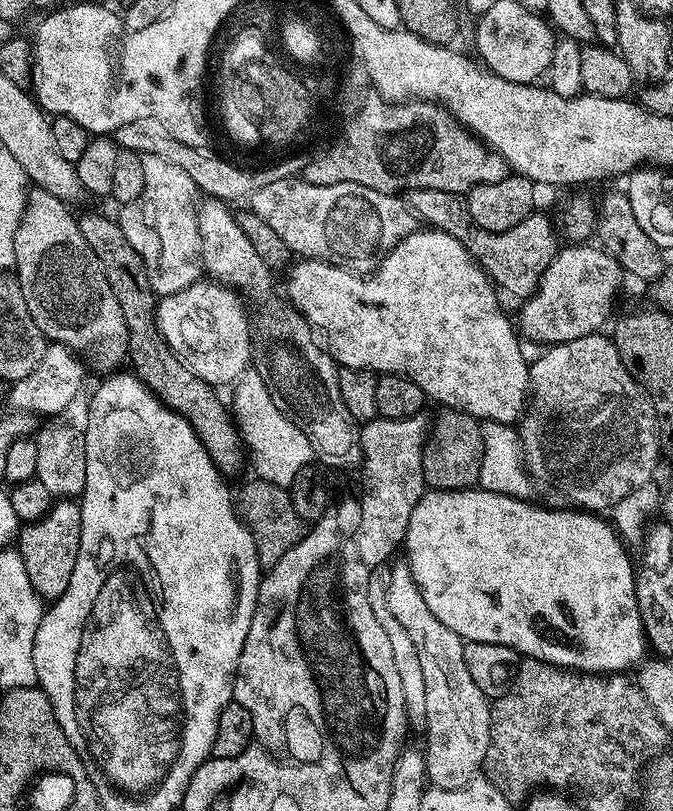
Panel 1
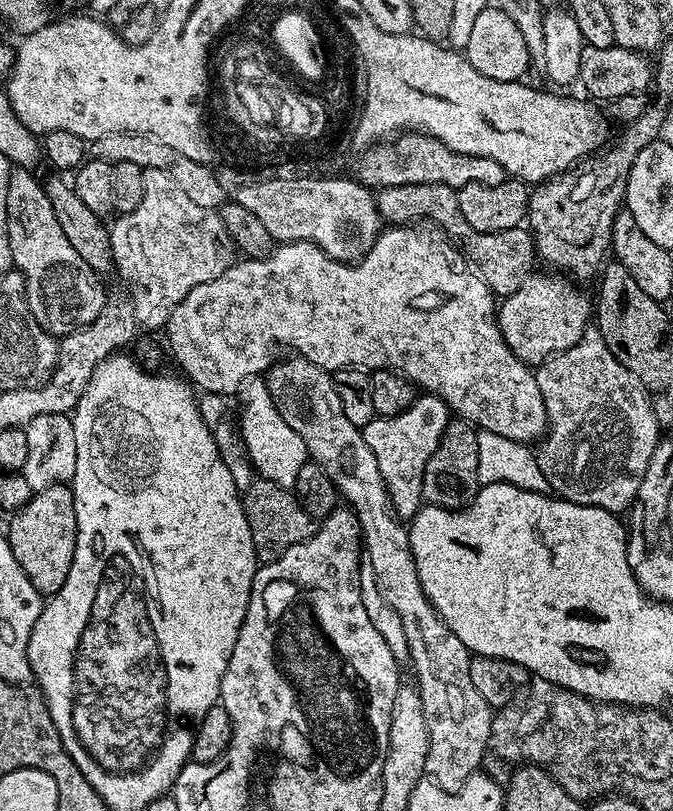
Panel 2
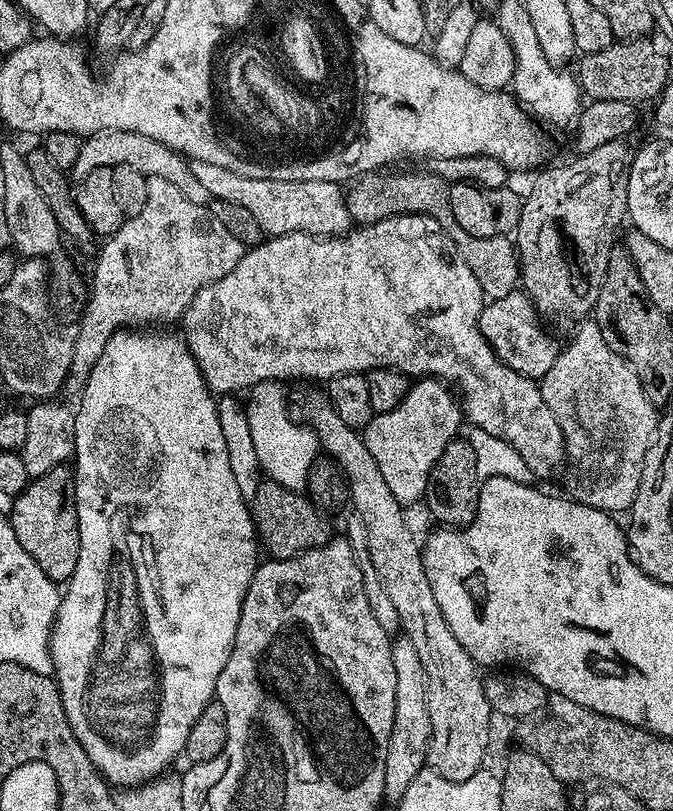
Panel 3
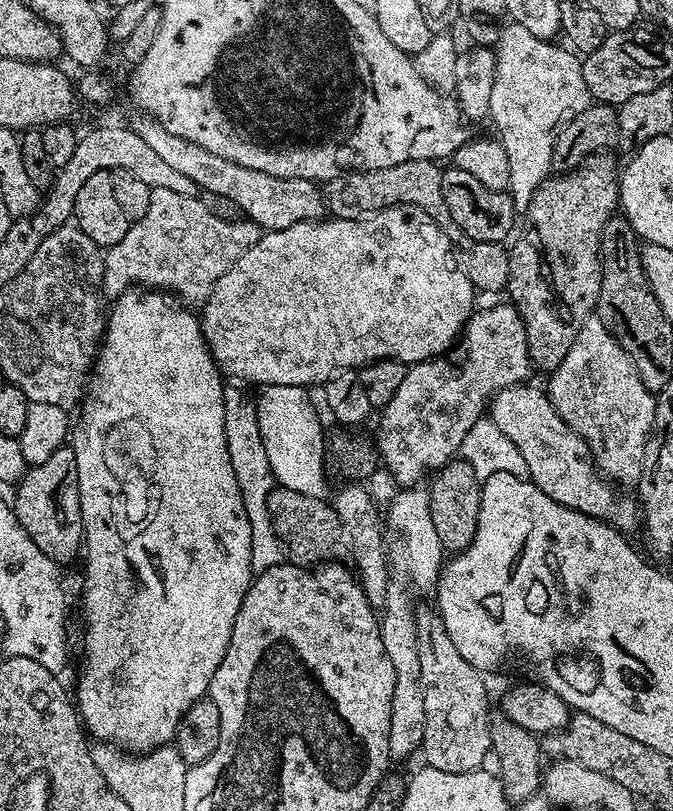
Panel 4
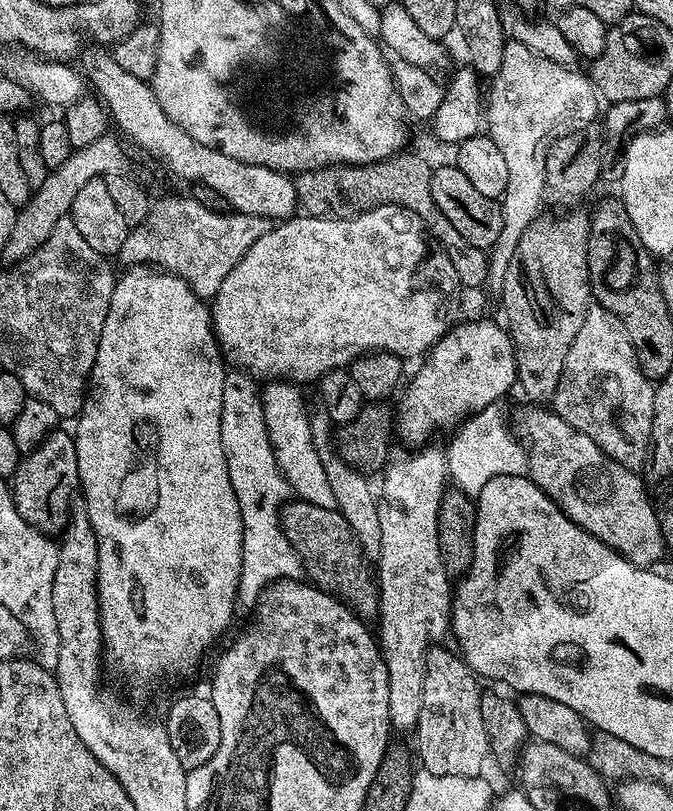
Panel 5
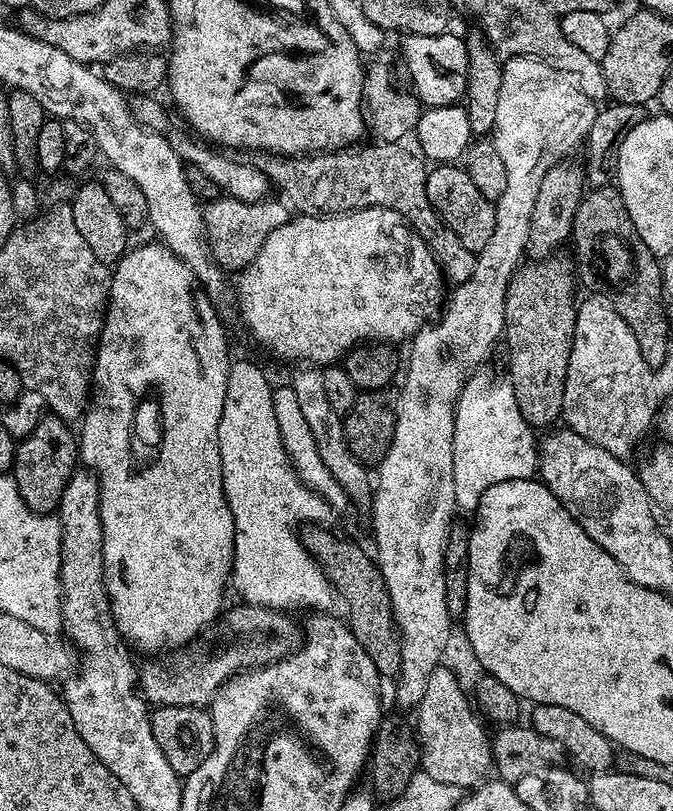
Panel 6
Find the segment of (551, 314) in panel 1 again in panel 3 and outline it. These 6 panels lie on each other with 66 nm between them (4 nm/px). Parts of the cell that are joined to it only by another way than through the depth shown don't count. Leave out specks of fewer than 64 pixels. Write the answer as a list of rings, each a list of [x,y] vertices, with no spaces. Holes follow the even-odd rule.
[[[523,290],[506,294],[506,298],[488,300],[480,311],[480,329],[494,350],[496,357],[518,374],[529,376],[537,382],[554,366],[562,347],[552,336],[540,336],[542,317]]]

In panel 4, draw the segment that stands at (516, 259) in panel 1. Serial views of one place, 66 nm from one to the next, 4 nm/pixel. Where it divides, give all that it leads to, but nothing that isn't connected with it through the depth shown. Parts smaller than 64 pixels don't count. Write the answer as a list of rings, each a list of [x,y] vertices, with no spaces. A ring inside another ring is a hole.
[[[411,160],[398,166],[386,166],[386,170],[369,172],[347,172],[323,185],[322,195],[327,211],[338,220],[359,220],[365,214],[392,208],[395,204],[418,206],[434,218],[437,226],[444,231],[446,238],[458,249],[460,268],[470,278],[473,289],[480,292],[501,292],[508,287],[509,249],[503,243],[478,242],[472,240],[450,218],[446,201],[442,199],[442,168],[434,160]]]

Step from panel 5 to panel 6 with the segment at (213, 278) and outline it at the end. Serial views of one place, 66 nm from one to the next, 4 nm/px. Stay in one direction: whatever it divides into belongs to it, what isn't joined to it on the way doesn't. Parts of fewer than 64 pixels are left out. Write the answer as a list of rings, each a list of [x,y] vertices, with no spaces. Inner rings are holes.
[[[221,195],[217,200],[203,205],[204,226],[208,230],[208,242],[213,256],[225,270],[242,270],[262,250],[262,242],[290,219],[290,208],[279,199],[265,198],[258,202],[242,202],[233,196]]]

